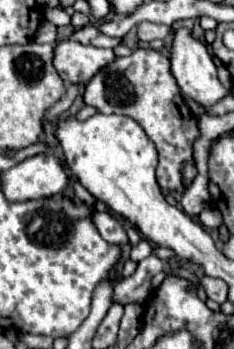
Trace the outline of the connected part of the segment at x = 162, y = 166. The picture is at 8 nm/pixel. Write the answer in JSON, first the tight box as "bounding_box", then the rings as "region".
{"bounding_box":[84,48,198,192],"region":[[[138,48],[126,58],[102,68],[86,86],[84,102],[96,106],[102,114],[124,114],[136,120],[158,150],[156,180],[164,192],[182,192],[182,162],[192,162],[192,144],[198,138],[196,118],[182,102],[180,88],[170,72],[170,60],[152,50]]]}

